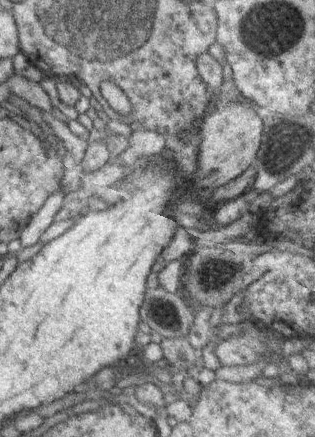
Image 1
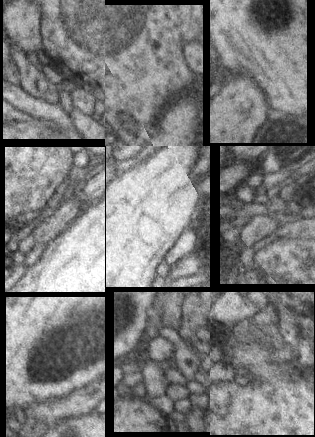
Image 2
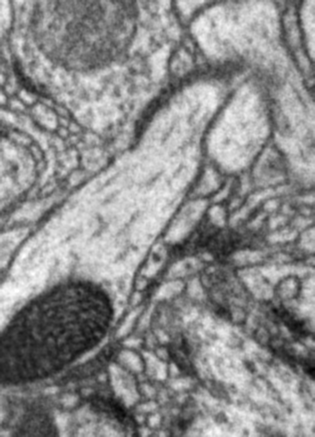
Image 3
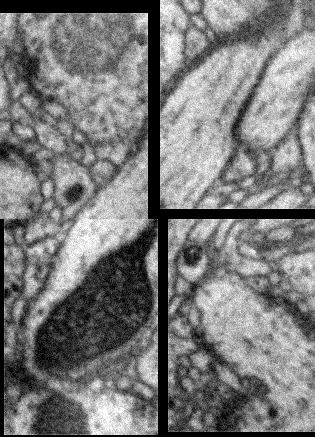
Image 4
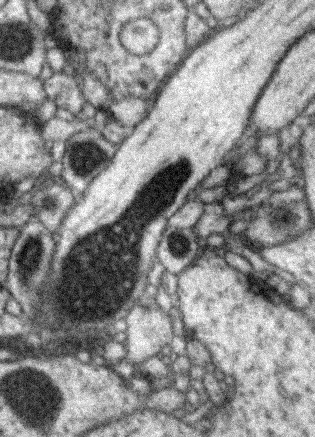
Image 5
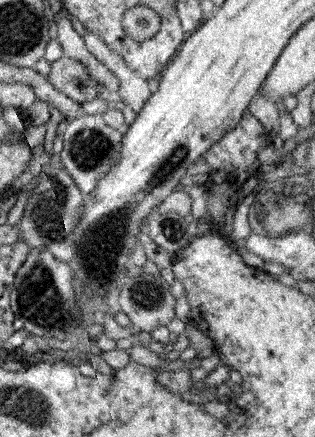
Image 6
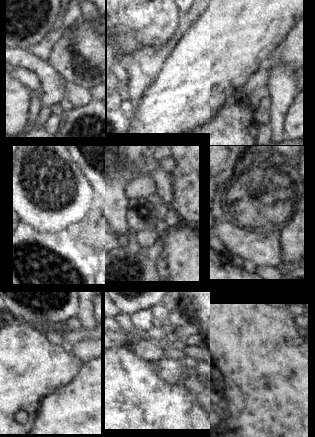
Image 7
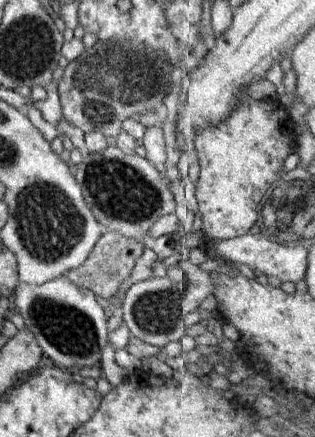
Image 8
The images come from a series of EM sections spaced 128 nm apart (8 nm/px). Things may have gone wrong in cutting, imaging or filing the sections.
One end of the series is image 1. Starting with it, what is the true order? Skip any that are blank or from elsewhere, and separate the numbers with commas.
1, 2, 3, 4, 5, 6, 7, 8

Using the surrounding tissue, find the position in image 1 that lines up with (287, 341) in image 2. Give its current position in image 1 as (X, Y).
(290, 339)

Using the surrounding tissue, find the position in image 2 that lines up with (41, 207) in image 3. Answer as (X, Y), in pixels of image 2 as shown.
(73, 199)

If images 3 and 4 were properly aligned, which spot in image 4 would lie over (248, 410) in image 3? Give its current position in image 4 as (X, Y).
(290, 402)

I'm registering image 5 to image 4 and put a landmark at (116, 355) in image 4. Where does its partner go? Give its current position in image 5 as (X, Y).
(101, 336)

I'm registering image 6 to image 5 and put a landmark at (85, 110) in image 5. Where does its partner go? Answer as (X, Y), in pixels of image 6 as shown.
(82, 98)

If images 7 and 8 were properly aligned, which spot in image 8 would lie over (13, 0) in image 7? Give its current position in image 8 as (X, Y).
(14, 42)

